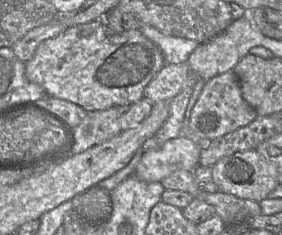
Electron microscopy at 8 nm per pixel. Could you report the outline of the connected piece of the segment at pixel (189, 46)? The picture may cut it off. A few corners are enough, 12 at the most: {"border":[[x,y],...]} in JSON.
{"border":[[148,24],[140,31],[160,47],[166,64],[187,63],[200,44],[165,35]]}

